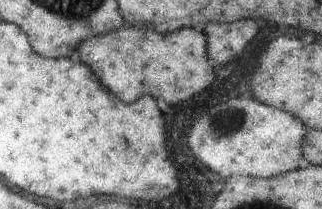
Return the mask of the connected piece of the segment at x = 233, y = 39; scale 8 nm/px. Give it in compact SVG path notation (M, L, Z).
M241 19L237 23L205 23L203 31L207 37L209 59L227 63L257 35L257 25L253 19Z

